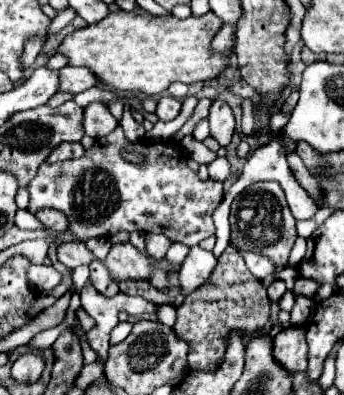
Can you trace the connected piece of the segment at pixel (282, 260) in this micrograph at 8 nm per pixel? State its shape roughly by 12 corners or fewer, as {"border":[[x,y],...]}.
{"border":[[278,182],[232,202],[230,244],[270,258],[278,274],[296,240]]}

